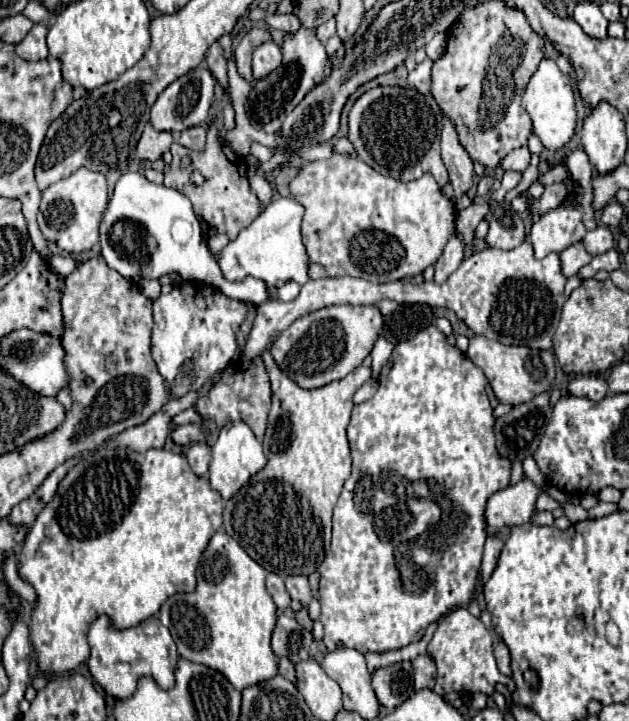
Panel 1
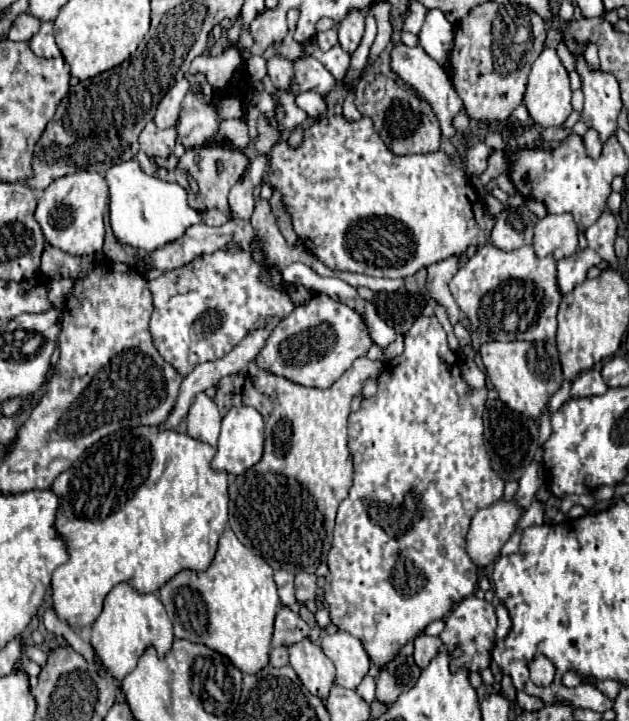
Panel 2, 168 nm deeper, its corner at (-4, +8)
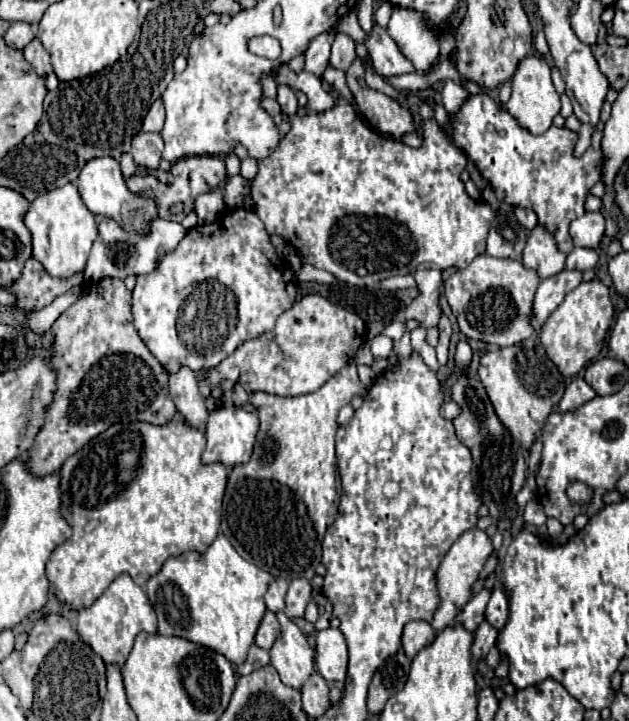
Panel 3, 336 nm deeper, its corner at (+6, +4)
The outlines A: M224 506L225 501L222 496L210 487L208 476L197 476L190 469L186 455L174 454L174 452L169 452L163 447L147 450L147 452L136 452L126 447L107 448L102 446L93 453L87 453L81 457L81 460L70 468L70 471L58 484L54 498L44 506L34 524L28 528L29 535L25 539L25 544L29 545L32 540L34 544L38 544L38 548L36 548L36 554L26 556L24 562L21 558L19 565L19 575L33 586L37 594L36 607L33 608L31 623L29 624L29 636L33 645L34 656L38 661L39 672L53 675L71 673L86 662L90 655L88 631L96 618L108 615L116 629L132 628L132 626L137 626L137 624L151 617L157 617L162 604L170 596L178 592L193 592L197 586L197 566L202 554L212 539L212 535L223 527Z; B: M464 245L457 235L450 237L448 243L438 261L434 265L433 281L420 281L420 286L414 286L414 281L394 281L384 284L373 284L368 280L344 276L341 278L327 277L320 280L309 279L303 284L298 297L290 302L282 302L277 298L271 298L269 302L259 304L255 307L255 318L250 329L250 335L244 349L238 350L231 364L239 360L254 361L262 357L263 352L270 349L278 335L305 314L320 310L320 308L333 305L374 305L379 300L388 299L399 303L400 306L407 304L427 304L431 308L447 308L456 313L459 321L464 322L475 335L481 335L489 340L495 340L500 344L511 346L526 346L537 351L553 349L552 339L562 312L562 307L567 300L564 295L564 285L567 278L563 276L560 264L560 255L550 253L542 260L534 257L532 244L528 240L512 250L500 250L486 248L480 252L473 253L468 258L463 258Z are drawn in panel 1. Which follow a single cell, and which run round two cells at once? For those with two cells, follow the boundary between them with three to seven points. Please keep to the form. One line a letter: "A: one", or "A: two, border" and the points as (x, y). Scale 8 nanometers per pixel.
A: one
B: two, border (463, 258), (443, 282), (437, 283), (432, 281)

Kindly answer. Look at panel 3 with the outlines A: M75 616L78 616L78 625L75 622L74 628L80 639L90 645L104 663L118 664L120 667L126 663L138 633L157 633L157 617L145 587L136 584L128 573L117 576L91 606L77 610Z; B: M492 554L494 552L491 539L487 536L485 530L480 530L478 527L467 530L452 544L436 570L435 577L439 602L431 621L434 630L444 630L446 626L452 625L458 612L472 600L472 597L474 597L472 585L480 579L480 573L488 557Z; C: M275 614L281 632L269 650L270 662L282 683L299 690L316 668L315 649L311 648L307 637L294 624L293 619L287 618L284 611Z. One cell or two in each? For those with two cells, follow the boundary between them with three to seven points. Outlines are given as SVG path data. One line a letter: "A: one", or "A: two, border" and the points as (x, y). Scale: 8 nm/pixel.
A: one
B: one
C: one

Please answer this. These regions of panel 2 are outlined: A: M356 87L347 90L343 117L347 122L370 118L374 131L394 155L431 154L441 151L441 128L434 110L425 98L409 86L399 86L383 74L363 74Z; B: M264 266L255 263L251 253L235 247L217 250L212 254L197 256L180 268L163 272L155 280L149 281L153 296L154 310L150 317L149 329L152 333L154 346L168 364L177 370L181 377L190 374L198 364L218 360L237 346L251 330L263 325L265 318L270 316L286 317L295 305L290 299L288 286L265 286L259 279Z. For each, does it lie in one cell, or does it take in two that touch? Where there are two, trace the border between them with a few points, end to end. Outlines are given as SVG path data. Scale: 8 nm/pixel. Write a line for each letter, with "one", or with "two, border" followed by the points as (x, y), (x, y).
A: two, border (351, 89), (354, 95), (354, 106), (363, 116)
B: one

